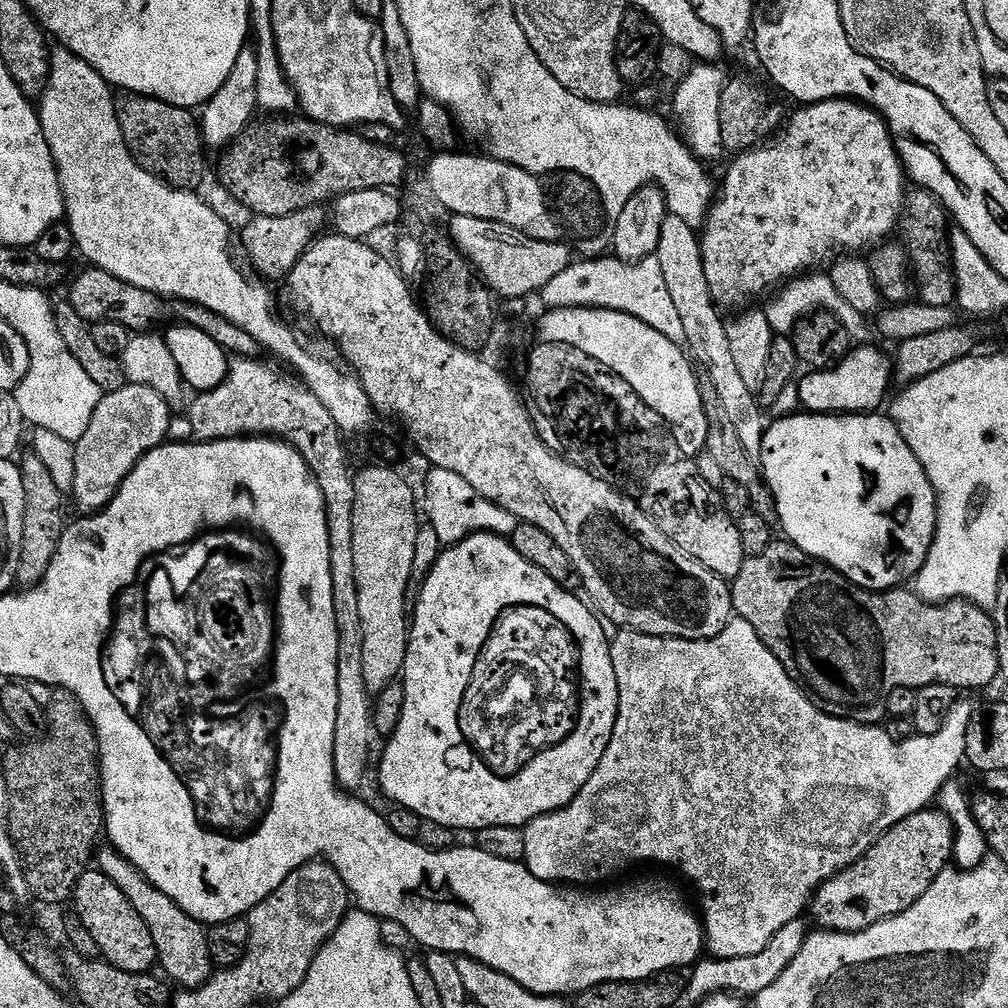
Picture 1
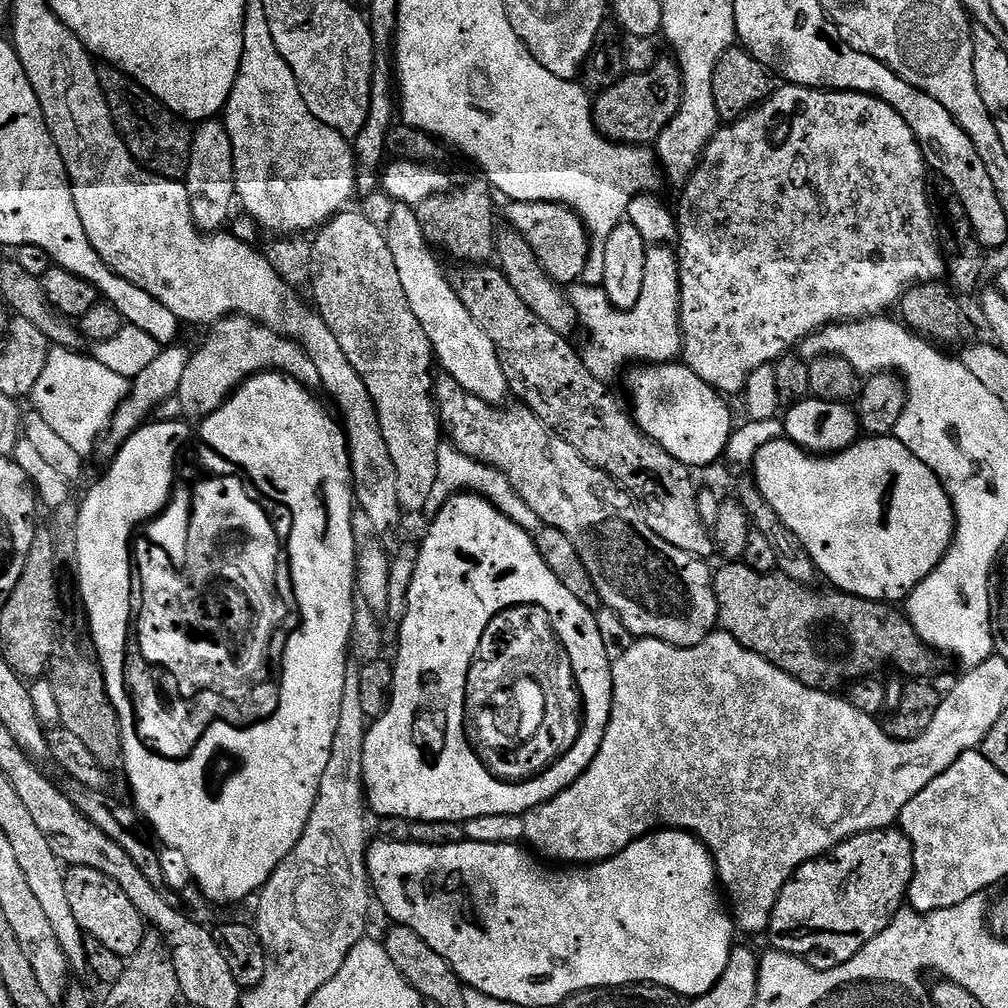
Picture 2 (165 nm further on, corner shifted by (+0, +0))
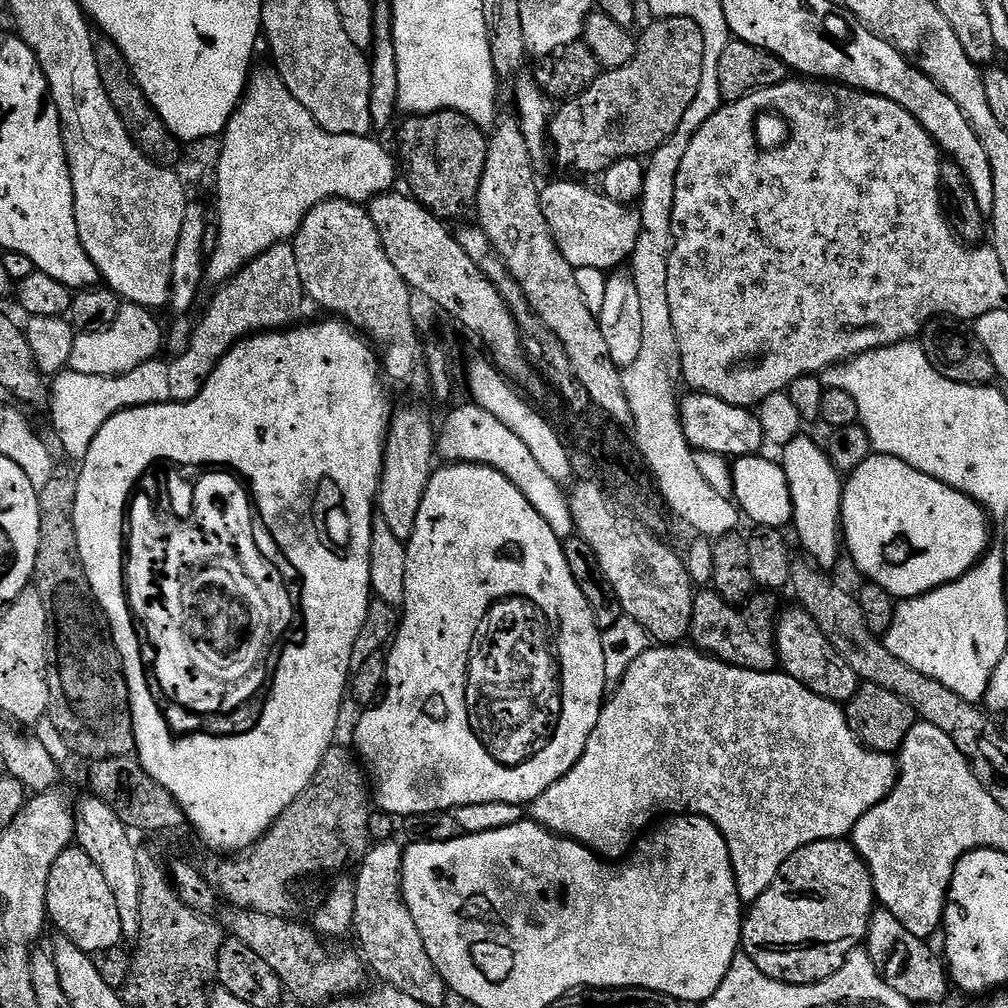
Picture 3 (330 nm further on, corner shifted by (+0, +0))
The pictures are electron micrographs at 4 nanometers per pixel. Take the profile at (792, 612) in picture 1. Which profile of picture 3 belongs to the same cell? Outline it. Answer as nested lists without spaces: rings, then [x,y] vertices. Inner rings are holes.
[[[700,590],[692,597],[692,617],[688,627],[688,636],[699,651],[720,660],[723,664],[733,664],[755,672],[771,672],[778,664],[776,659],[777,619],[777,609],[772,609],[771,602],[759,594],[753,595],[743,606],[737,606],[728,604],[715,590]]]

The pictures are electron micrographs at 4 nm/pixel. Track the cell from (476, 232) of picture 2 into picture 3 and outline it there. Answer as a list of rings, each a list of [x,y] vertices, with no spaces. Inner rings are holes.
[[[431,112],[425,116],[409,115],[399,121],[395,129],[396,140],[400,143],[398,160],[402,165],[402,172],[408,175],[408,188],[412,199],[416,200],[426,210],[430,210],[445,222],[453,222],[459,216],[473,211],[478,198],[478,186],[482,184],[482,170],[486,166],[488,153],[488,136],[485,129],[479,128],[470,118],[457,112]]]

